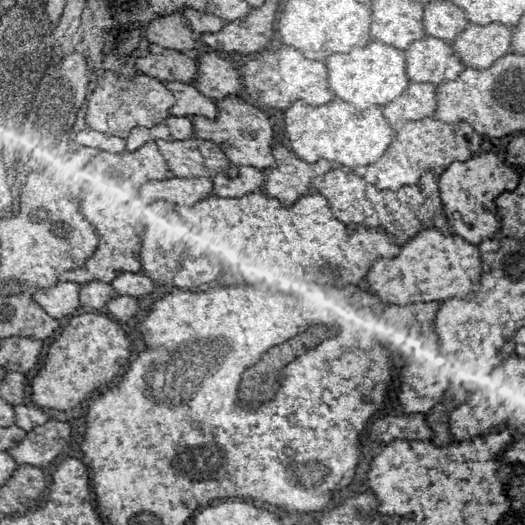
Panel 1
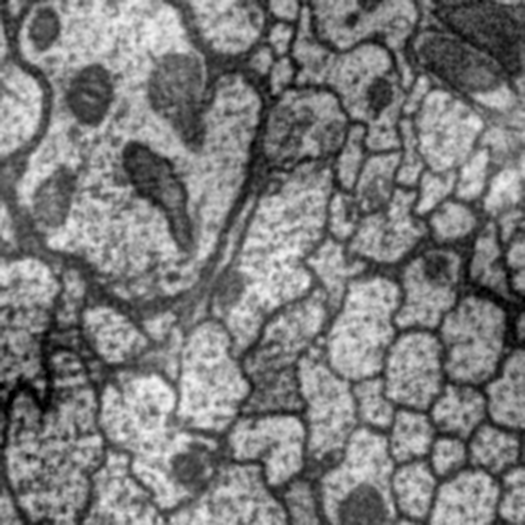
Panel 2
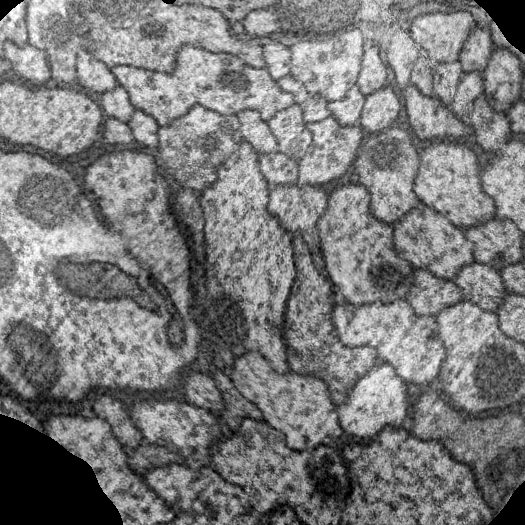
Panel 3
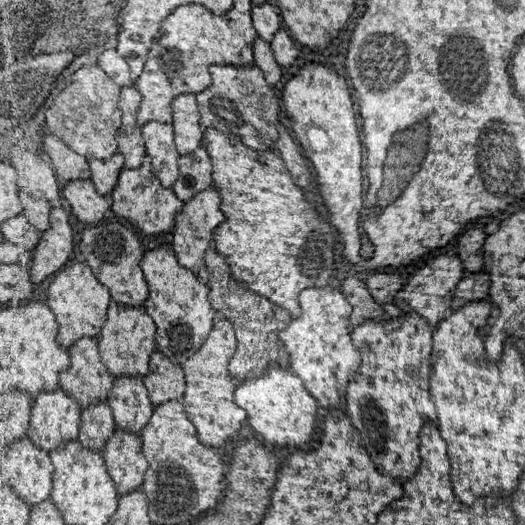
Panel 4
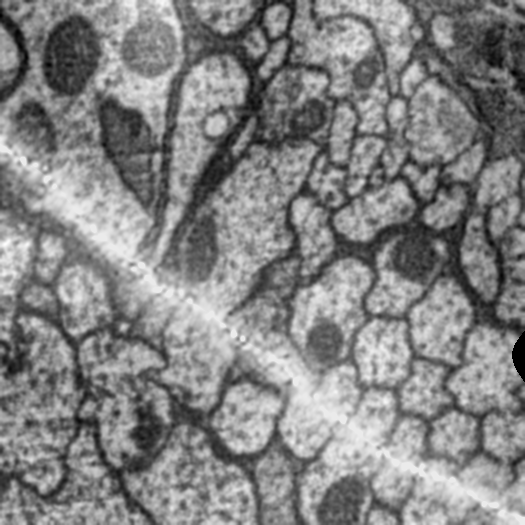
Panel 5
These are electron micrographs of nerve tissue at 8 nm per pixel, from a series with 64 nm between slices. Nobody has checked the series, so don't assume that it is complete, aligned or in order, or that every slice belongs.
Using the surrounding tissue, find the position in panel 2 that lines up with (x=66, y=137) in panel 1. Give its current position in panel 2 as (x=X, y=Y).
(x=427, y=69)

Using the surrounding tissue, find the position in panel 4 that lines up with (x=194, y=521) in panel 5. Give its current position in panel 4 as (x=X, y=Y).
(x=342, y=513)

